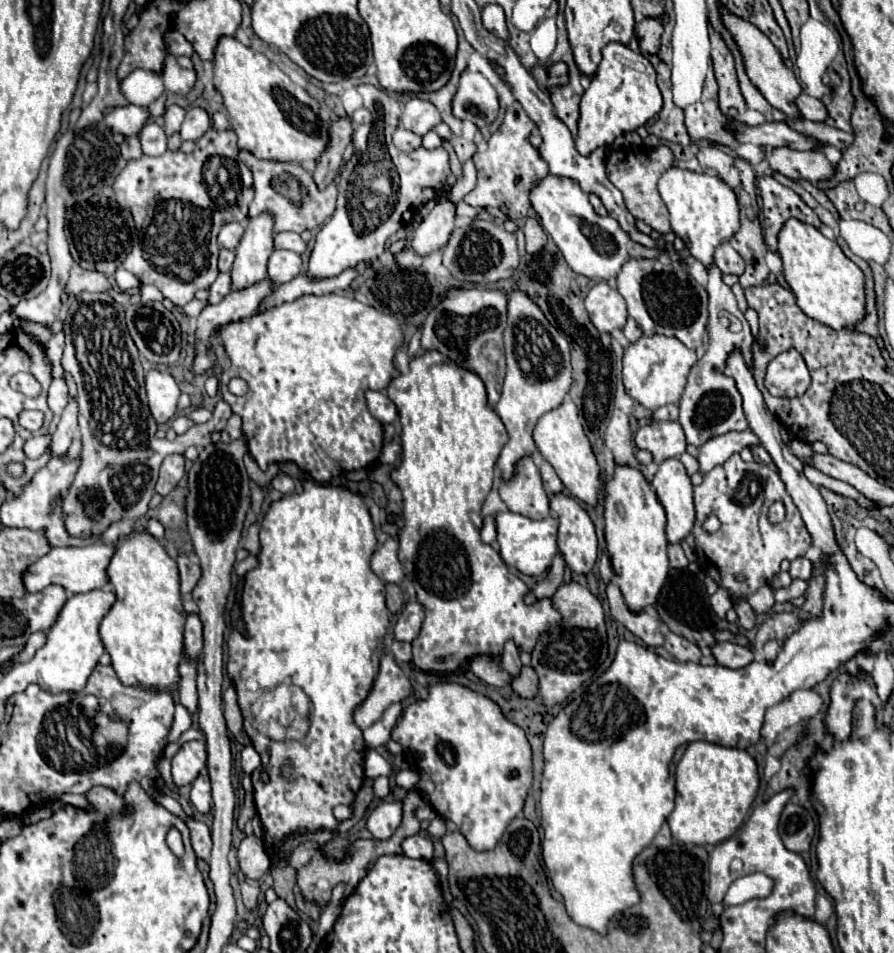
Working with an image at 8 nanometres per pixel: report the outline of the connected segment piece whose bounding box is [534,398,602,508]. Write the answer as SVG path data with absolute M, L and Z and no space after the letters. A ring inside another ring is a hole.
M566 398L562 402L562 406L558 406L556 410L550 410L548 414L544 414L536 428L534 428L534 442L540 450L540 454L554 466L558 478L562 480L564 488L578 500L586 502L588 506L596 508L598 506L598 494L602 488L602 476L600 476L600 466L596 462L596 456L592 452L590 440L578 420L578 410L576 404Z

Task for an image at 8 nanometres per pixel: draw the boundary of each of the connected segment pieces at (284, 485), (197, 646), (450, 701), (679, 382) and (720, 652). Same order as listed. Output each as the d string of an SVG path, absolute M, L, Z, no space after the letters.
M278 474L278 476L272 480L270 488L272 488L272 490L278 490L278 492L282 492L282 494L292 494L296 486L294 486L294 480L292 480L290 476Z
M188 614L184 630L184 652L190 658L198 658L202 650L202 622L198 614Z
M446 682L430 686L426 700L418 700L404 710L400 722L392 730L392 740L400 742L408 752L422 756L418 760L422 780L416 790L426 794L430 806L442 818L452 820L474 850L492 850L510 820L522 812L532 786L532 752L524 730L508 722L490 698Z
M642 336L638 342L624 350L624 388L626 392L648 410L656 410L666 404L678 404L686 386L690 368L696 364L698 356L694 350L686 348L678 338L668 336Z
M718 642L712 648L712 654L718 660L718 664L722 664L726 668L744 668L754 660L752 650L732 644L732 642Z

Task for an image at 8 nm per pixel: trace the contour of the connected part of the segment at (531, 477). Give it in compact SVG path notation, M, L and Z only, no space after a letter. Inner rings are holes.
M524 458L516 466L516 474L512 480L502 480L500 498L508 506L510 512L524 514L528 518L548 518L550 516L550 500L544 492L540 472L534 466L532 458Z

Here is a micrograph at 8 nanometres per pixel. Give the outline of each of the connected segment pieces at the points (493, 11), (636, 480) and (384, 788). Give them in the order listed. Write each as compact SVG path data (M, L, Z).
M488 4L482 10L482 22L484 22L484 28L490 30L492 34L496 34L498 38L502 38L502 40L510 38L508 28L506 28L506 16L504 16L504 10L500 6Z
M614 466L614 478L606 484L606 502L604 502L604 520L606 520L606 544L614 568L614 582L620 586L626 606L632 612L642 612L656 604L660 590L668 576L668 554L666 554L666 534L664 522L666 514L660 506L652 486L646 478L630 466Z
M378 777L374 779L373 782L375 796L379 799L383 799L389 795L391 792L388 777Z

